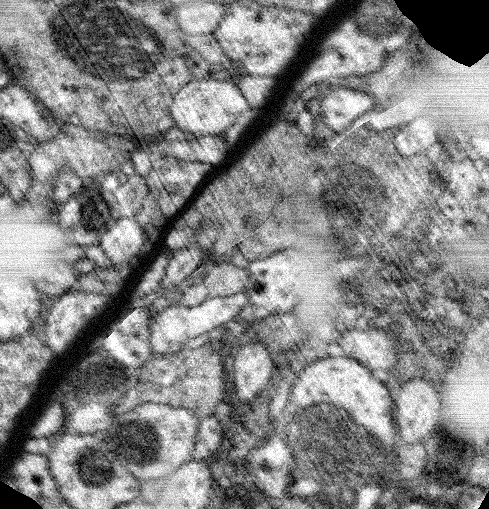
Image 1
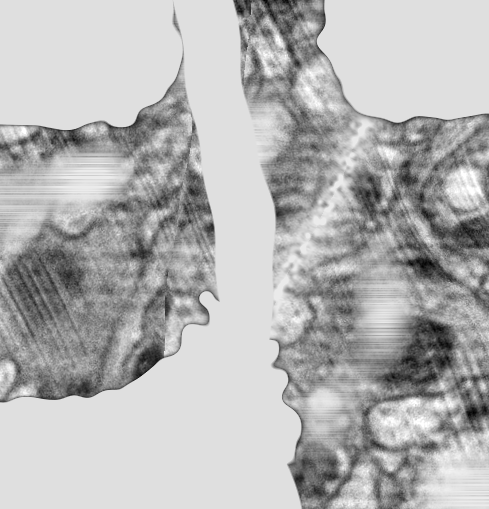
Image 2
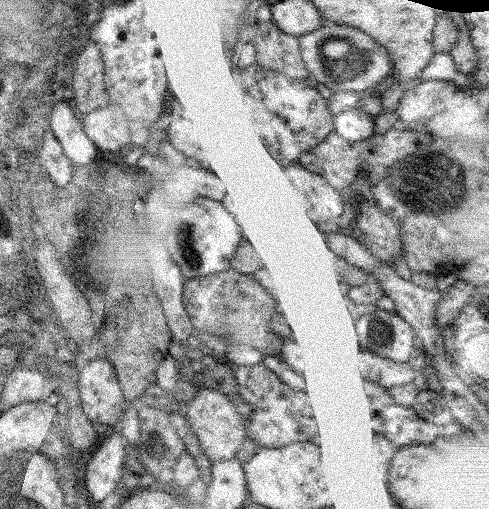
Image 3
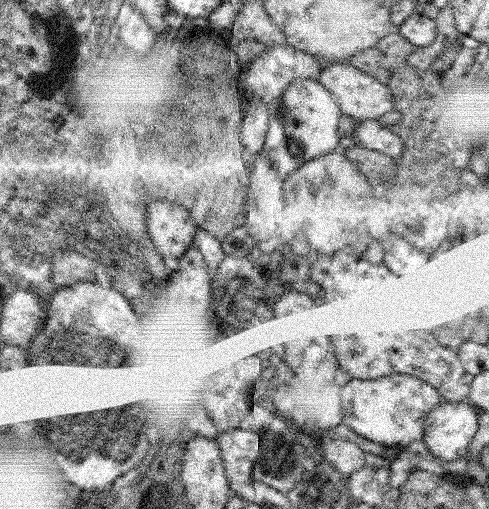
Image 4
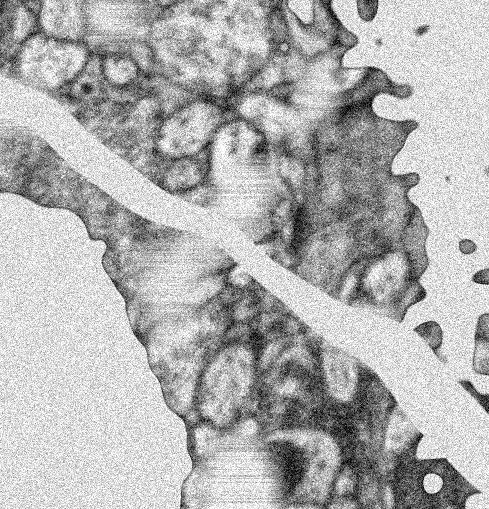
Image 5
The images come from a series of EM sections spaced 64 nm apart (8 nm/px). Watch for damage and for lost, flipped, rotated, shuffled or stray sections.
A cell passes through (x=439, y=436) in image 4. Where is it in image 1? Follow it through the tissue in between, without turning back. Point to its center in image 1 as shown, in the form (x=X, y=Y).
(x=10, y=302)

